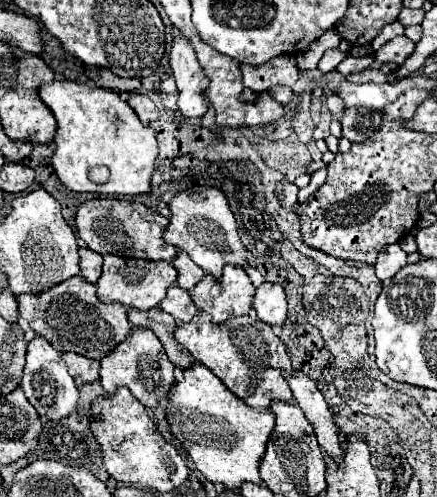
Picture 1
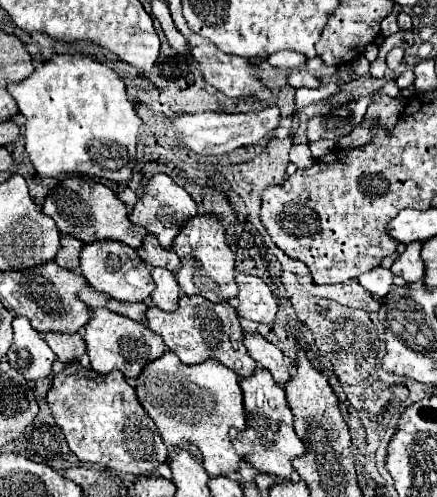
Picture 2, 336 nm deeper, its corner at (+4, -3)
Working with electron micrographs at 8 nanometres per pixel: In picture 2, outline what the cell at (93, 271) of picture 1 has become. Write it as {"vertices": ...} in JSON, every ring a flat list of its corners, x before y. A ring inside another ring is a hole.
{"vertices":[[69,235,61,237,61,249,55,255,55,261,59,267,69,271,79,271,79,251,83,243,79,239,73,239]]}

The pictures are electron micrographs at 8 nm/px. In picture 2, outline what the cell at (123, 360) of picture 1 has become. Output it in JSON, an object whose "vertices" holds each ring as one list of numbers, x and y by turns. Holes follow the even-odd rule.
{"vertices":[[105,307,91,309,91,319,85,325,83,339,85,339,85,345,87,345,87,355,91,359,91,367,97,373,103,373,103,375,117,369,125,377,137,379,141,369,149,361,155,361,157,357,161,357,163,351,165,351,163,339,157,333,153,333,145,323,133,321,133,319,117,315,117,313,111,313]]}

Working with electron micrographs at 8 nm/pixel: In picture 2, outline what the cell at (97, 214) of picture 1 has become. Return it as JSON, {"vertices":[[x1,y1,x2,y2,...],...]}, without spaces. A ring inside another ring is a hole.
{"vertices":[[67,177,63,179,43,201,41,211,49,215,55,223,57,229,65,235,71,235,83,243,91,241,101,241,101,239,113,239,121,241,133,249,139,249,143,243,147,231,133,225,127,217,127,207,125,203,103,183,97,183,93,179,85,177]]}

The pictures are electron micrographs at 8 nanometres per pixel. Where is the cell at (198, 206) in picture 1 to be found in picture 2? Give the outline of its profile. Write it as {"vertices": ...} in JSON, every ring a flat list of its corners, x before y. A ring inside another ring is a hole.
{"vertices":[[153,175,151,179,149,179,149,183,145,185,145,189,143,189,143,195,139,197,139,201,133,205,133,209,129,211,129,219,131,219,131,223,135,223,135,225,141,225,141,227,145,227,149,233,153,233,155,237,157,237,157,241,159,241,159,245,161,247,165,247,165,249,171,249,171,245,173,245,173,239,177,237,177,233,179,233,179,229,185,225,185,221,189,219,189,217,195,217,197,215,197,205,195,205,195,201,191,199,191,195,183,189,183,187,179,187,171,177,167,177,167,175]]}

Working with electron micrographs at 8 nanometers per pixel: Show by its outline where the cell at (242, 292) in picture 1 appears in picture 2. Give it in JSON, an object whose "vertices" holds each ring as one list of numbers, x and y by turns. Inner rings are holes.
{"vertices":[[199,213,191,217,183,227,181,235,173,239,173,251,179,255,179,271,175,273,179,287,187,295,203,295,213,303,223,303,237,295,235,283,235,257,225,241,225,227,213,213]]}

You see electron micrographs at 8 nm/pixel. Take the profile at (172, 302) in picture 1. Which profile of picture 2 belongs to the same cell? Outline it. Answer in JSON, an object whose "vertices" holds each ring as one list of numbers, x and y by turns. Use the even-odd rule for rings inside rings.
{"vertices":[[153,267,151,275,153,275,153,281,157,285,155,291,151,293,153,305,157,305,163,311,175,311,177,297,179,297,179,285,177,285,175,275,167,269,161,269,161,267]]}

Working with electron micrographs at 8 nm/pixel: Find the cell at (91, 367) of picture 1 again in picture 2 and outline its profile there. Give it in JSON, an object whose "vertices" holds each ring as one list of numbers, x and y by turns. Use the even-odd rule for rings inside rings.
{"vertices":[[47,333,45,341,63,363,79,361,85,353,85,341,79,333]]}

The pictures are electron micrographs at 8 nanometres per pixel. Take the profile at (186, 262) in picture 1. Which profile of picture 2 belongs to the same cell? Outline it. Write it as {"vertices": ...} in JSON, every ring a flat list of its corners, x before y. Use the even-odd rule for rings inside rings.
{"vertices":[[153,235,145,237,145,241,137,249,137,253,151,267,163,267,163,269,169,269,171,273,175,273,179,269,179,257,175,255,175,251,173,249,163,249]]}

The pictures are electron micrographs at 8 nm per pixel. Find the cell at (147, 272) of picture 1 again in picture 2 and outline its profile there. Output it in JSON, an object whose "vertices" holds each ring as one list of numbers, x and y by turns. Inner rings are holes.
{"vertices":[[119,241,85,243,81,249,81,271,83,271,85,281,95,291,107,293,117,301,127,301,127,303,145,301,155,289,149,267,141,261,141,257,137,255,135,249,131,249,129,245,119,243]]}

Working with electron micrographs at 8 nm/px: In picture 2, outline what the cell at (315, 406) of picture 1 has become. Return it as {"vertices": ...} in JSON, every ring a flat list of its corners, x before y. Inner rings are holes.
{"vertices":[[245,333,243,345,247,347,247,353,273,375,277,385,285,385,289,381,289,369,283,361,283,353,265,337,261,337,259,333]]}

